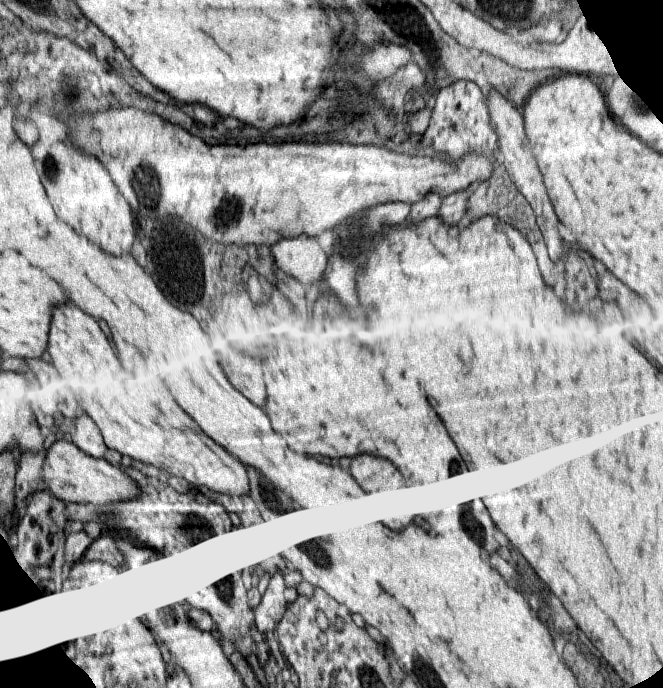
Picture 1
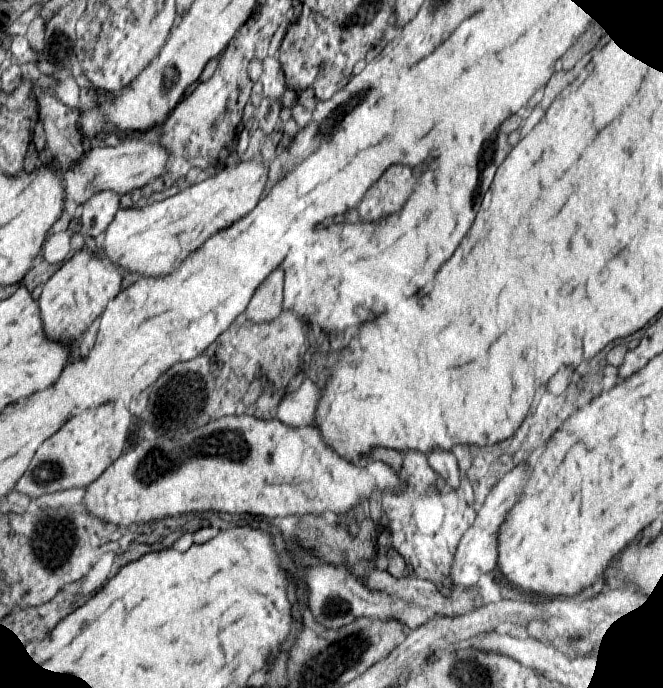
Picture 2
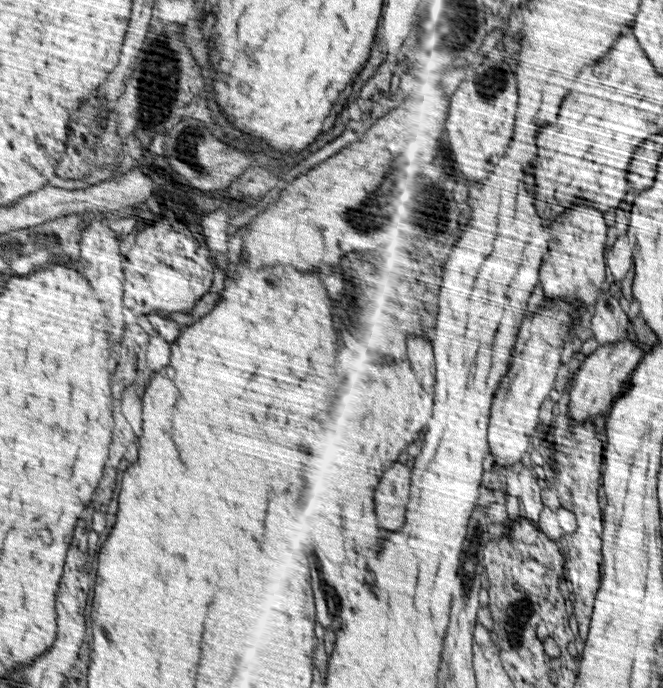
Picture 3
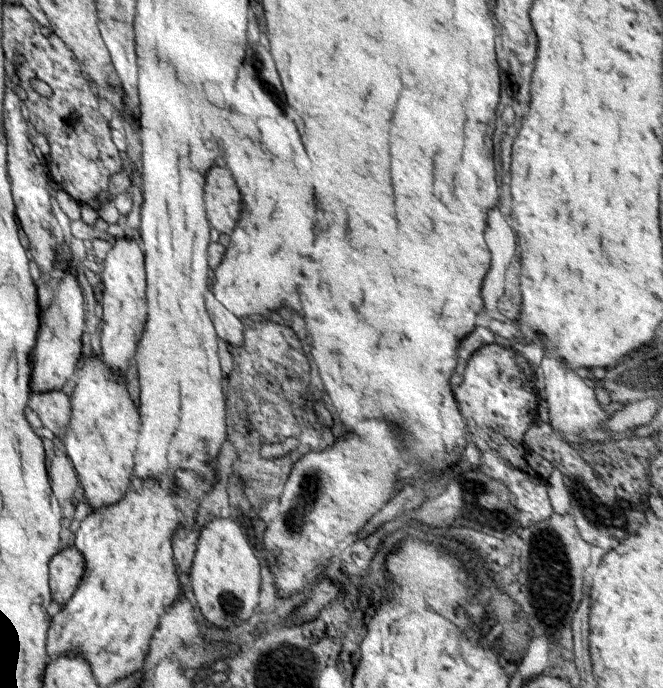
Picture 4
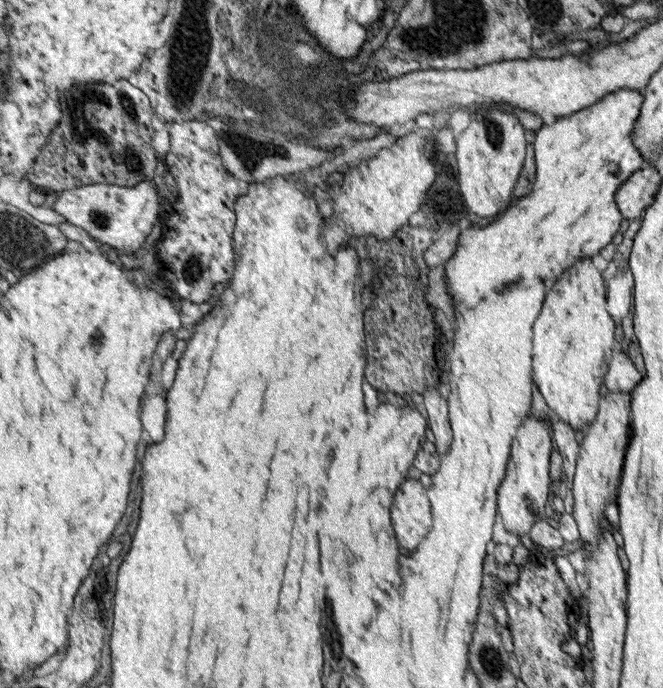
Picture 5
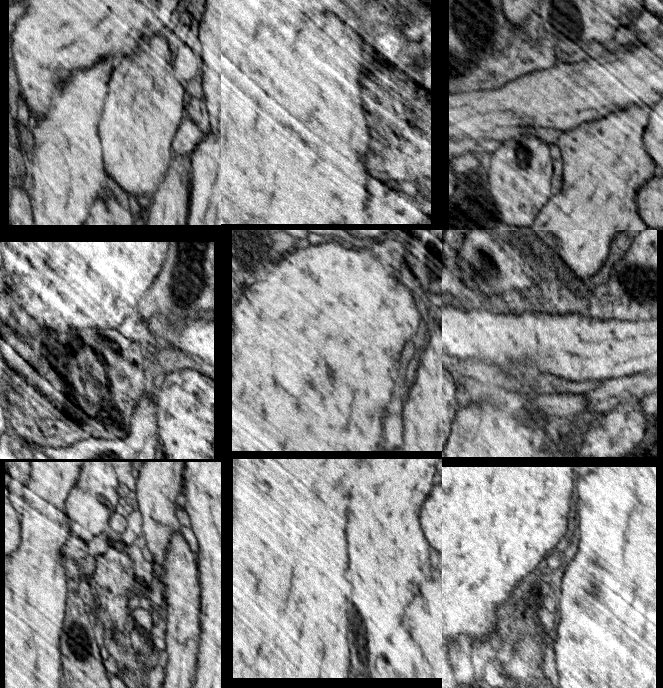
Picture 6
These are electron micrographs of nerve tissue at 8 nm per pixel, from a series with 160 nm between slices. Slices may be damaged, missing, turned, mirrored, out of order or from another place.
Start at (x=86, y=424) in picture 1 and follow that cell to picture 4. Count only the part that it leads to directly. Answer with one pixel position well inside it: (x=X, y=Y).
(x=53, y=407)

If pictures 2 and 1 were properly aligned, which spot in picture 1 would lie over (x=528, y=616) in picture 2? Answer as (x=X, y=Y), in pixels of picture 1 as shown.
(x=541, y=62)

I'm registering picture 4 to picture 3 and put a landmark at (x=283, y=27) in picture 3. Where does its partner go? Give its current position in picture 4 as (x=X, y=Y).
(x=452, y=648)

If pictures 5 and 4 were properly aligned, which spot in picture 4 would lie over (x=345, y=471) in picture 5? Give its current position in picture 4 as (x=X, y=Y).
(x=281, y=215)

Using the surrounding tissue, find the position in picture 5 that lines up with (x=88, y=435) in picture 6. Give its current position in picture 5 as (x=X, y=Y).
(x=100, y=182)

